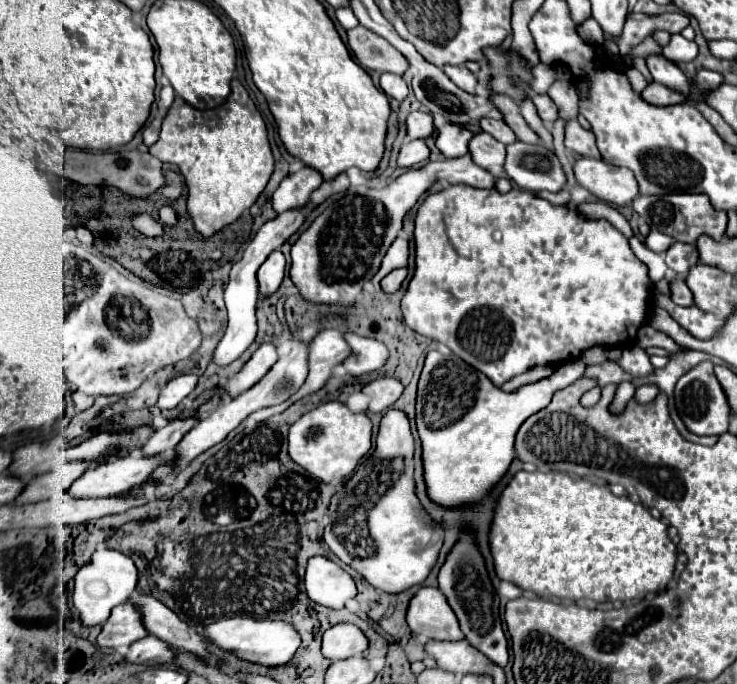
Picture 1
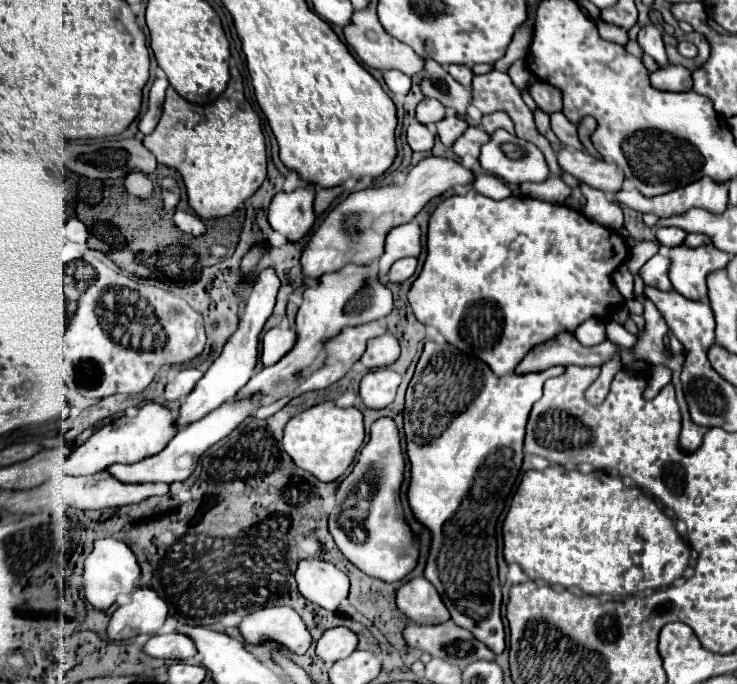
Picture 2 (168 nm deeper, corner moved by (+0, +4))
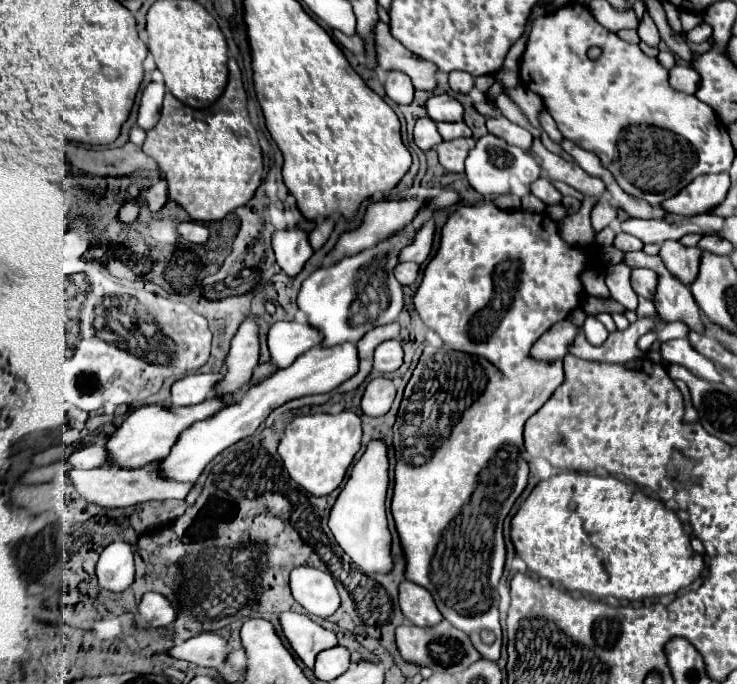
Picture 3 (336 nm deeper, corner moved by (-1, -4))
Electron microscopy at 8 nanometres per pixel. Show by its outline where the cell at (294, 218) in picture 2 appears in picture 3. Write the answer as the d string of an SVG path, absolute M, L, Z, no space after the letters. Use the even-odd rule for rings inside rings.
M285 228L273 234L273 250L277 256L277 264L287 276L295 276L301 272L303 264L311 258L313 248L309 244L309 236L301 228Z

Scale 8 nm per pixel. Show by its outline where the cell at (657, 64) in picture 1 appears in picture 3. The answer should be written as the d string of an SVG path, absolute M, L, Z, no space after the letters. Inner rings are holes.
M649 14L643 16L637 32L639 32L639 38L641 38L645 44L649 44L649 46L657 46L657 44L661 42L661 40L659 40L659 32L657 32L657 28L655 28L655 24L653 24L653 20L651 20Z

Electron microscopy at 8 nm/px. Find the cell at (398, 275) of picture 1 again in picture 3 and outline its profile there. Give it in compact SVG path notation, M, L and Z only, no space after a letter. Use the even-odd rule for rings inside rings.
M401 262L395 268L395 278L405 286L405 284L413 284L417 280L419 274L419 264L415 262Z

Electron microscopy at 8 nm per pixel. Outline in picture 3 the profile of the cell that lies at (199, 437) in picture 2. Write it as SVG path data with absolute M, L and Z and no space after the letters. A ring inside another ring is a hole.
M339 344L339 348L323 348L323 346L311 348L309 352L299 356L299 360L295 360L289 368L277 370L275 374L267 376L267 380L263 380L259 386L251 386L239 392L237 398L231 400L227 406L223 406L217 414L213 414L207 420L195 422L191 428L187 428L171 448L169 456L159 464L157 476L177 480L177 482L189 482L189 484L197 482L203 468L217 454L221 454L231 444L251 436L275 408L299 396L329 392L337 388L343 380L347 380L347 376L357 372L357 362L359 358L355 352L355 344Z

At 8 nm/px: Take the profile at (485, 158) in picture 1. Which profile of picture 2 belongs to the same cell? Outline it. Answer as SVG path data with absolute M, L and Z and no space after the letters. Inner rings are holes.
M470 126L454 144L452 144L452 152L458 156L458 158L462 158L464 154L470 154L470 156L474 156L474 158L478 158L480 156L480 146L484 144L484 142L488 142L488 134L486 132L482 132L482 130L478 130L478 128L474 128L474 126Z

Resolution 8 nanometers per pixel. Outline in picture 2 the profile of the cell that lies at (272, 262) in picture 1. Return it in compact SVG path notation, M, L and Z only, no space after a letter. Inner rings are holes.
M264 268L260 272L260 276L256 278L256 284L246 300L244 312L240 316L238 328L236 332L230 336L230 342L224 344L222 354L214 360L214 364L206 370L206 374L198 380L198 384L194 386L194 390L188 394L186 404L180 408L180 416L178 416L178 428L182 428L184 424L190 424L194 420L204 418L206 414L210 414L212 410L216 410L220 404L228 402L230 398L234 398L242 386L246 386L246 382L250 380L254 366L258 362L258 336L268 320L268 316L272 314L274 302L276 302L276 292L280 288L280 280L274 274L272 268Z

